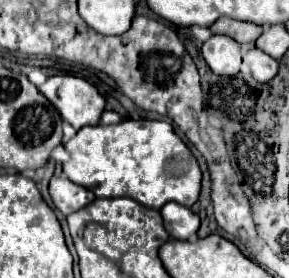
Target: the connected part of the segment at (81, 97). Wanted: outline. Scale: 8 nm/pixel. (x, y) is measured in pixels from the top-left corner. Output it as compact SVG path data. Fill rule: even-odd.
M58 74L48 78L40 86L40 92L56 106L60 116L66 122L70 122L76 130L100 124L106 100L84 78Z

